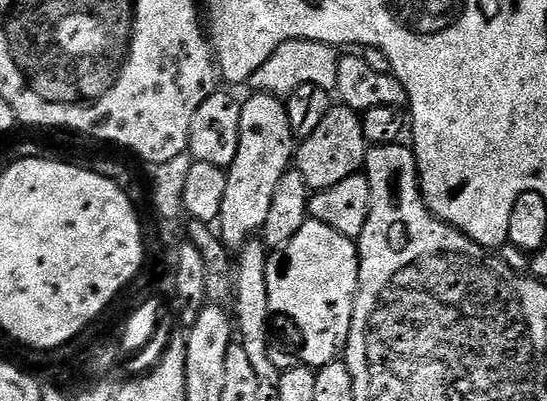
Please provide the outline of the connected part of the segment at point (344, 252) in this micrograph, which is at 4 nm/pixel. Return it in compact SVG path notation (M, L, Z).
M307 218L304 225L300 225L300 233L296 233L296 237L292 237L292 241L288 241L288 245L284 248L275 250L273 254L267 258L266 272L268 273L268 301L270 302L271 312L275 316L283 315L286 319L291 319L298 326L298 331L302 334L302 344L298 347L297 362L304 367L313 367L315 369L335 362L345 352L346 342L348 341L348 333L352 329L352 309L356 305L356 293L358 292L358 282L360 281L360 261L358 260L358 245L355 240L344 237L344 233L336 233L336 229L332 229L328 225L324 225L320 221Z

